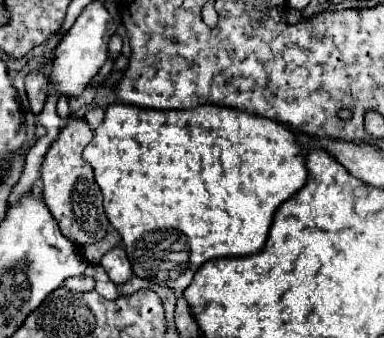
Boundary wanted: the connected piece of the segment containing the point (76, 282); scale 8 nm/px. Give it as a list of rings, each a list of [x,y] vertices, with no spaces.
[[[73,277],[73,279],[67,279],[63,283],[67,289],[73,289],[73,291],[91,291],[95,287],[95,279],[93,277]]]

